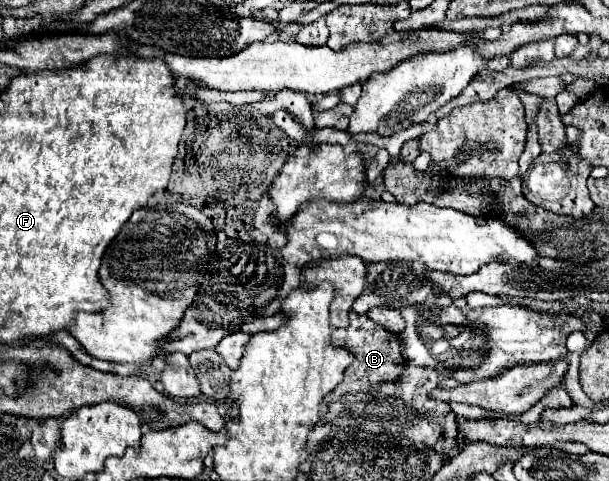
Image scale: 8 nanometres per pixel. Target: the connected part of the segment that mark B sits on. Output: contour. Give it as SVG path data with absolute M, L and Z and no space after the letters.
M350 313L350 327L348 329L336 329L334 331L334 345L336 347L346 347L354 353L354 361L346 369L344 379L337 387L324 398L326 405L340 399L347 393L368 393L372 391L372 385L376 383L386 383L386 381L396 381L406 367L406 361L400 353L400 341L394 333L386 331L382 325L374 323L366 315Z

